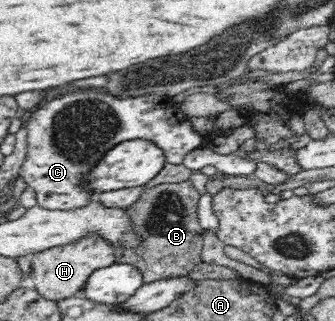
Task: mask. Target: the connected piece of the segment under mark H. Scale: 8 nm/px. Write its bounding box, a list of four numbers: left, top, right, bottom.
[24,239,115,301]

